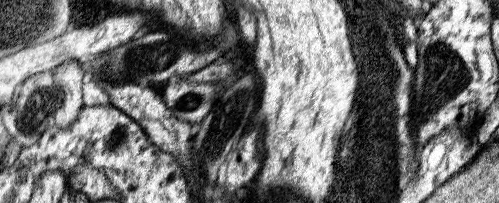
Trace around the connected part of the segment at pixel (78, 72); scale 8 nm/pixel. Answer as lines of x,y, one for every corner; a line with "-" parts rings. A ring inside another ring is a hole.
68,59
52,71
52,77
54,77
54,85
58,87
58,91
64,93
64,105
60,111
56,111
54,125
68,127
70,123
78,119
78,113
84,107
82,85
88,79
88,71
84,71
82,61

